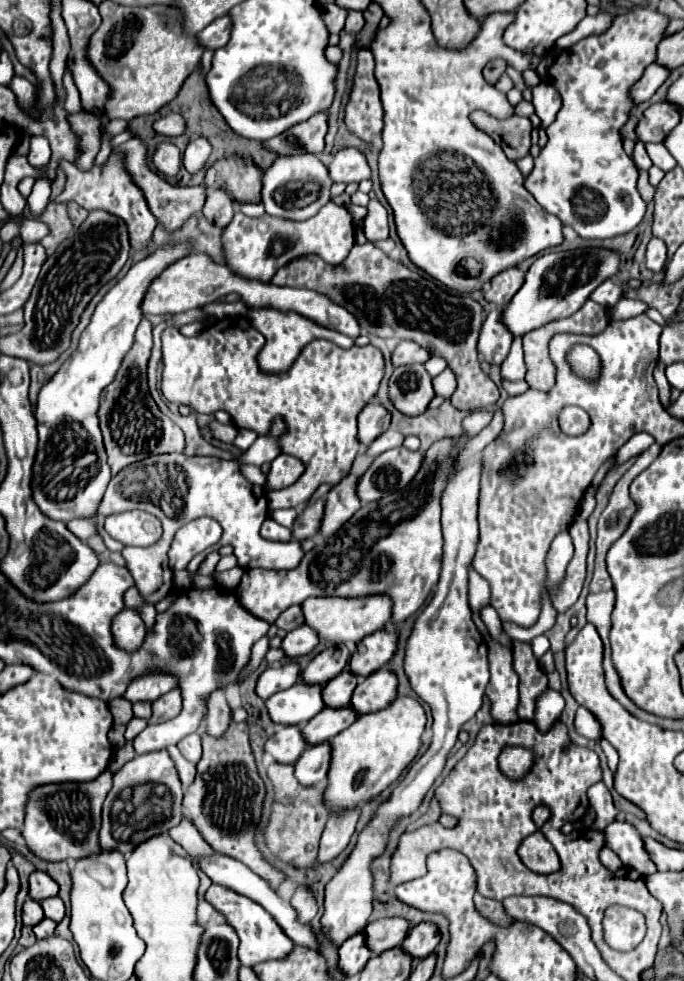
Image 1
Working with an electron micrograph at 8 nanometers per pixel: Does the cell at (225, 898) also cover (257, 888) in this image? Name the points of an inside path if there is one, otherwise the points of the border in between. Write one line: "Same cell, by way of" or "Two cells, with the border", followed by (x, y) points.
Two cells, with the border (213, 883), (226, 886), (226, 888), (235, 890), (261, 904), (274, 917), (274, 920), (278, 922), (282, 930), (284, 930), (296, 946)

